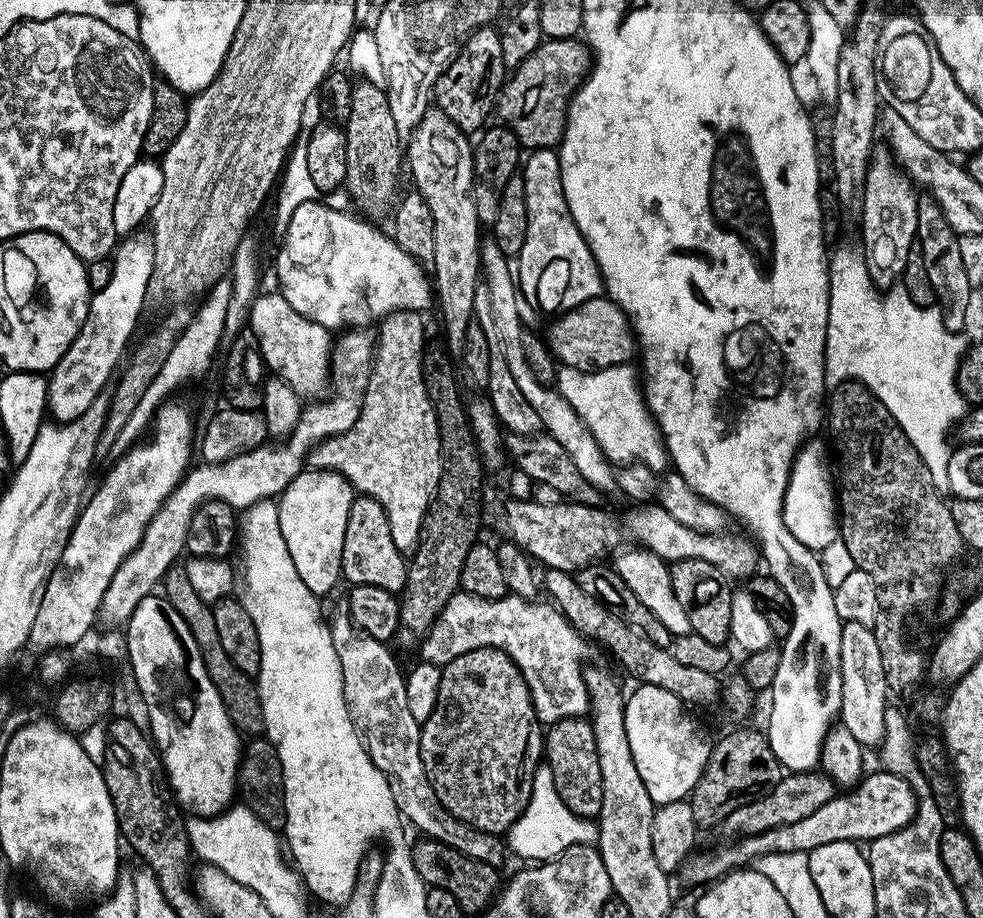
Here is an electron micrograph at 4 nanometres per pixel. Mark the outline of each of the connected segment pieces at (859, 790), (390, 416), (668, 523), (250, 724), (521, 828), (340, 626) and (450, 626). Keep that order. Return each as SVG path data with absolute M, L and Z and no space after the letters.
M869 771L855 788L845 794L837 794L800 822L778 826L750 837L741 836L731 842L721 843L721 848L712 848L709 852L693 851L692 855L680 863L678 877L684 884L708 886L729 872L751 865L759 856L779 852L809 853L818 846L826 846L826 842L871 842L902 830L907 824L911 824L916 813L917 798L914 790L905 780L898 778L898 774L875 771Z
M391 312L388 316L383 317L379 321L380 332L378 331L378 339L376 342L376 354L372 362L372 373L368 379L366 386L366 394L364 395L364 405L360 411L358 422L354 422L354 426L350 426L350 430L346 430L346 434L338 434L332 436L328 440L323 440L322 443L316 445L312 449L312 453L308 455L306 461L309 469L320 469L322 471L334 471L342 475L352 484L356 490L362 490L363 495L373 496L374 499L386 510L386 518L390 522L390 530L392 535L397 538L403 536L419 537L420 529L426 523L426 517L434 503L434 497L437 495L440 487L440 435L438 434L438 422L436 415L432 409L430 398L426 394L426 382L422 374L422 358L426 341L424 341L424 319L425 317L418 312Z
M648 502L637 508L640 509L625 518L624 528L636 539L633 541L639 547L658 554L658 558L669 562L678 560L710 562L710 566L714 566L728 578L733 578L732 576L748 578L757 571L755 543L752 545L736 536L728 536L729 534L690 530L690 526L682 526L682 522L670 518L670 514L666 514L666 510L656 502Z
M174 566L162 581L162 595L174 606L174 610L181 615L191 640L197 643L202 654L202 662L206 666L206 674L210 674L210 682L214 682L214 690L222 698L230 718L236 723L237 729L249 737L256 738L264 732L264 719L262 718L262 702L253 677L247 676L230 658L226 650L222 650L222 642L218 639L218 626L214 626L212 608L204 600L198 598L190 578L186 578L186 570L182 566Z
M541 766L534 774L528 805L524 807L522 814L506 833L506 844L511 851L513 848L522 859L528 860L524 862L552 862L576 844L592 844L597 836L597 825L593 821L575 816L570 811L566 802L558 798L552 771L547 766Z
M341 614L336 616L333 620L330 620L330 631L332 634L332 642L334 644L334 654L338 654L338 662L342 666L342 690L344 691L344 697L346 698L346 706L348 707L348 717L352 720L352 725L356 727L356 732L360 736L360 739L364 741L365 748L368 749L370 758L374 762L376 768L381 768L384 771L384 775L387 776L390 782L390 790L394 794L394 802L396 803L396 809L400 812L401 817L409 825L413 824L418 831L424 832L423 834L427 839L437 840L447 847L452 847L454 850L460 851L462 854L469 856L472 859L477 859L478 862L488 863L490 866L499 869L501 863L504 860L504 852L506 853L506 844L503 839L497 833L494 832L480 832L476 828L471 828L468 824L464 824L458 818L454 818L454 814L450 814L446 810L446 806L442 806L442 802L438 802L438 794L434 794L434 786L430 786L430 778L424 772L424 763L422 762L422 750L420 749L420 730L422 727L421 721L414 718L414 714L410 714L410 706L406 702L406 676L400 668L396 665L396 660L392 657L392 652L388 649L387 643L370 638L370 634L366 634L362 629L356 627L352 622L352 617L347 614Z
M458 591L442 610L418 649L419 659L443 666L458 654L479 648L502 650L518 666L532 695L532 705L541 725L551 726L562 718L587 717L590 712L584 669L589 641L569 624L551 603L538 604L511 594L487 600Z

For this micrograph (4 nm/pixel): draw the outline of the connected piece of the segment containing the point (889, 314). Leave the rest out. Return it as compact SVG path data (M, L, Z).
M840 248L831 253L828 262L830 278L830 314L824 347L824 378L829 385L859 382L872 391L876 399L888 407L896 424L902 426L906 438L918 450L937 486L947 485L948 463L953 449L948 448L948 427L955 425L966 412L966 401L956 387L956 369L966 355L964 336L951 332L944 324L939 307L919 308L902 286L883 292L868 273L868 262L859 251Z

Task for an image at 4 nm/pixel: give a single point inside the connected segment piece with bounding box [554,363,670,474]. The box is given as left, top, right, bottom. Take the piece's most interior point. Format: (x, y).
(611, 403)

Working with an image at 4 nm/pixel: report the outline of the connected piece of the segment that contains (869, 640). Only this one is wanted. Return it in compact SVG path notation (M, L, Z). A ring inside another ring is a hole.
M858 622L842 623L842 706L839 723L866 750L879 749L886 730L886 710L890 706L888 679L882 666L882 654L873 629L858 626Z

